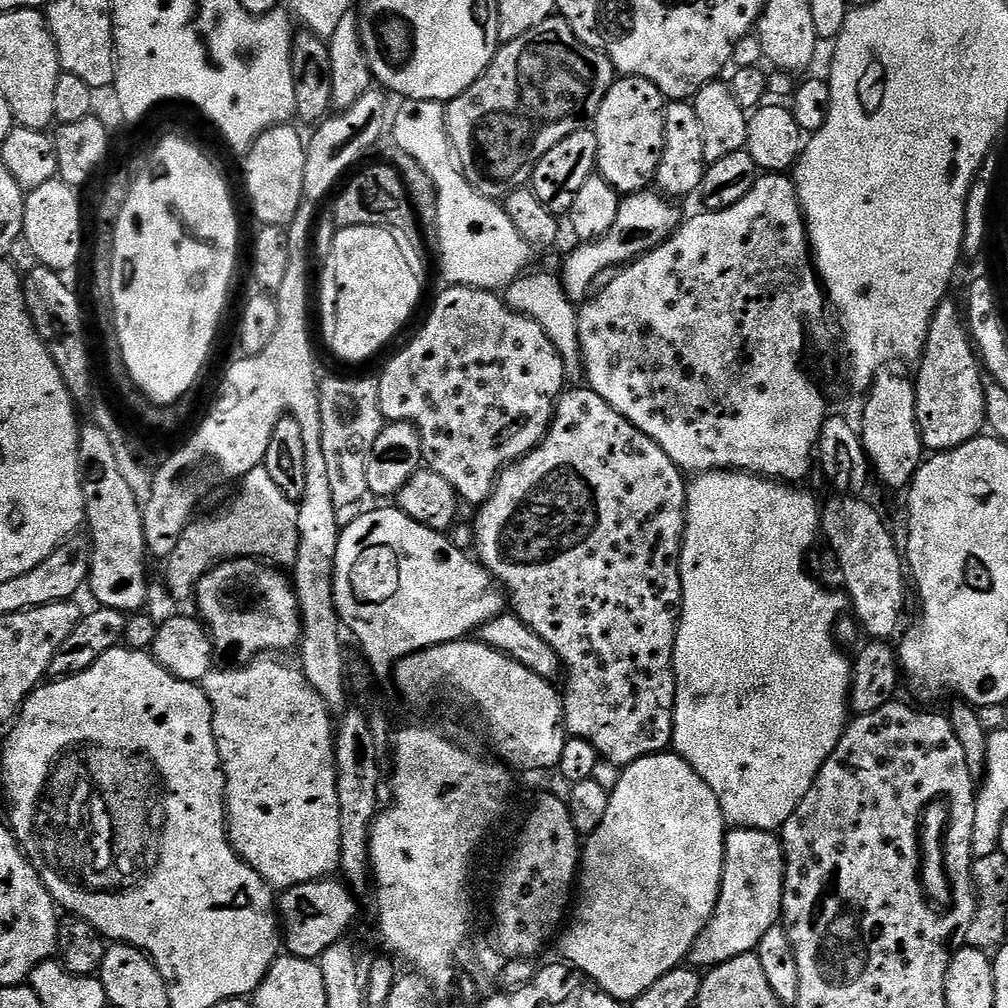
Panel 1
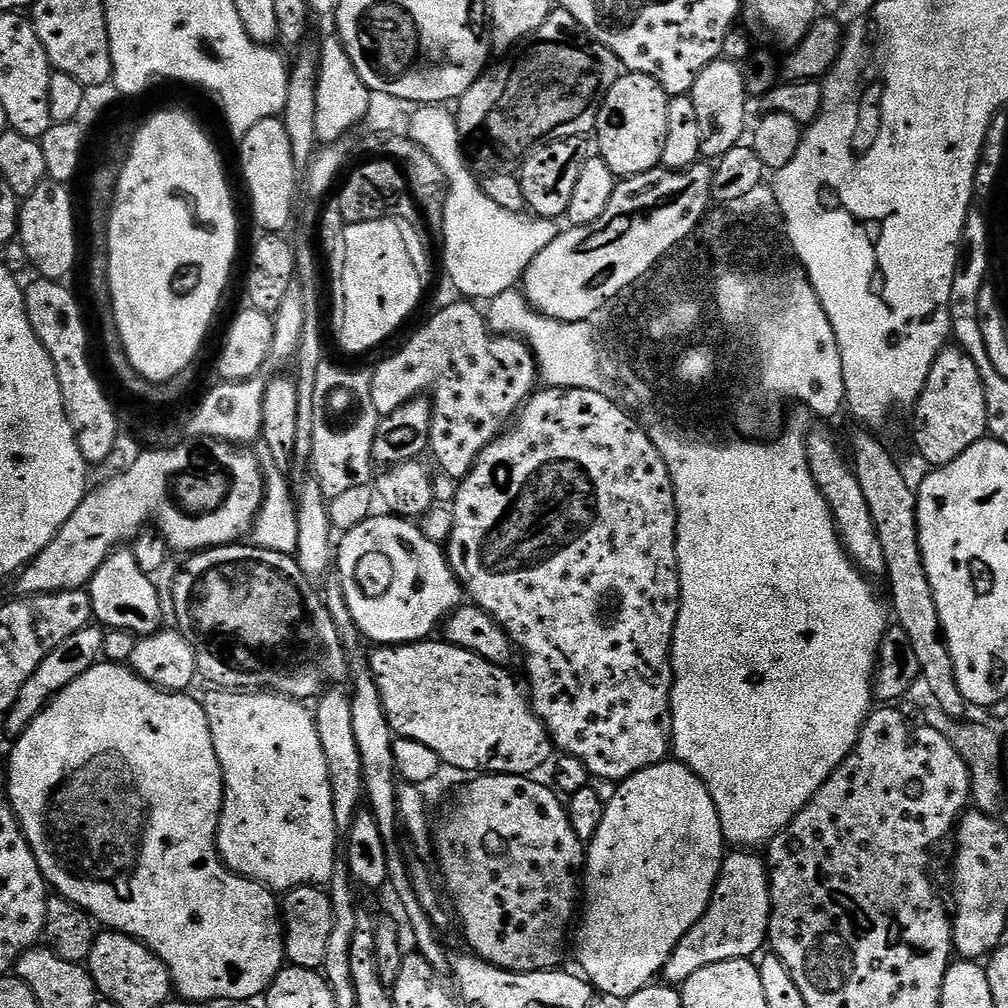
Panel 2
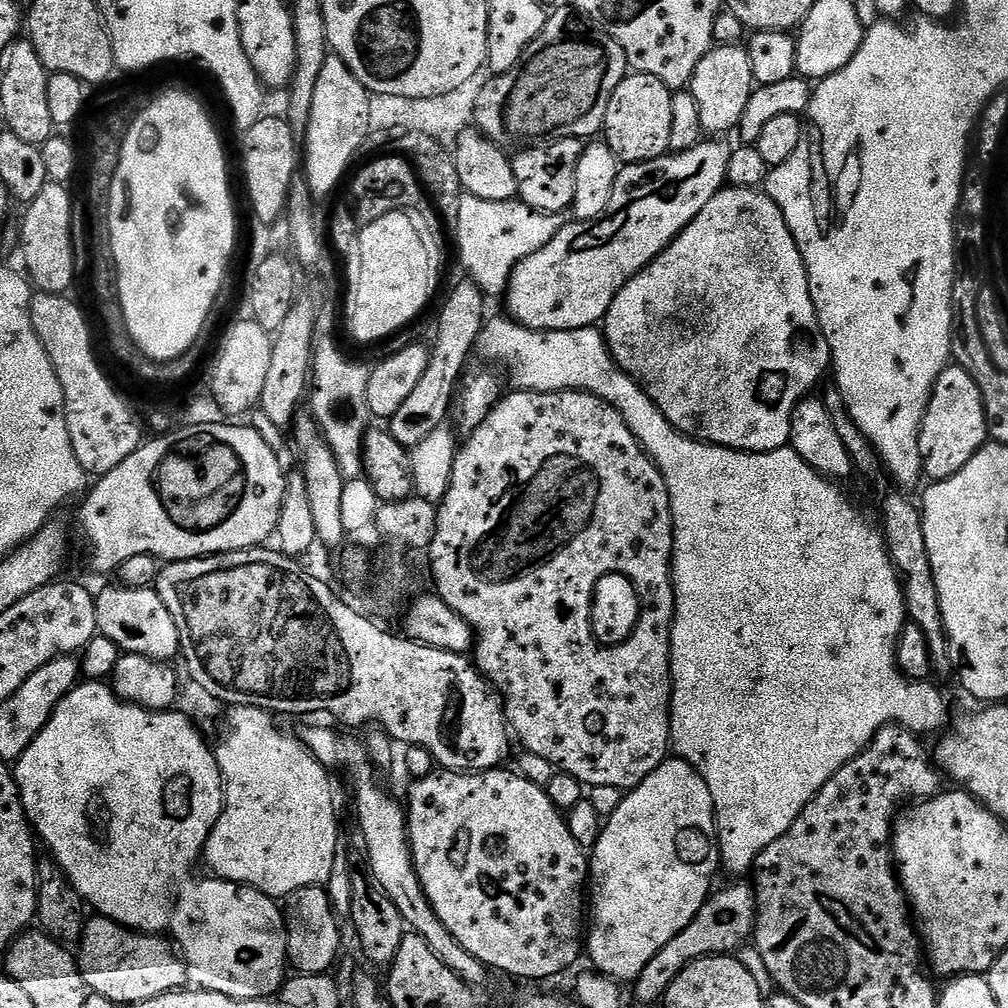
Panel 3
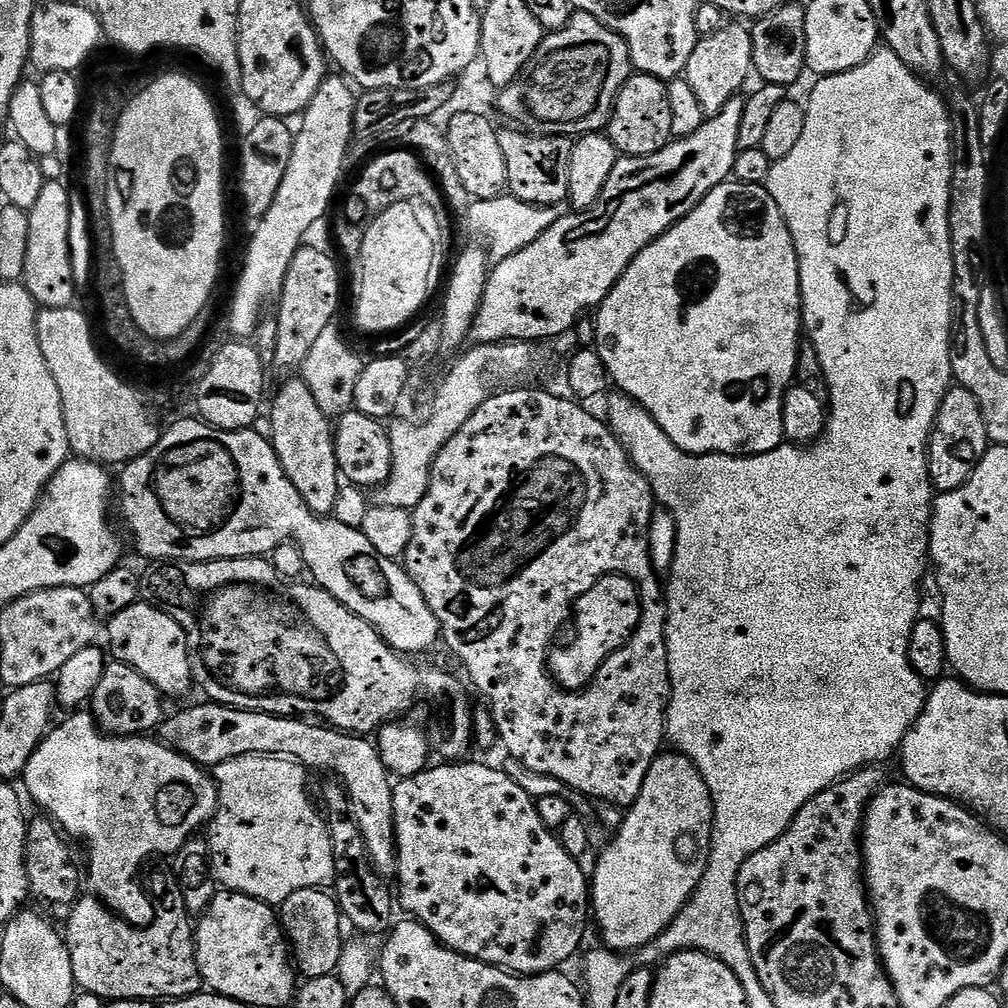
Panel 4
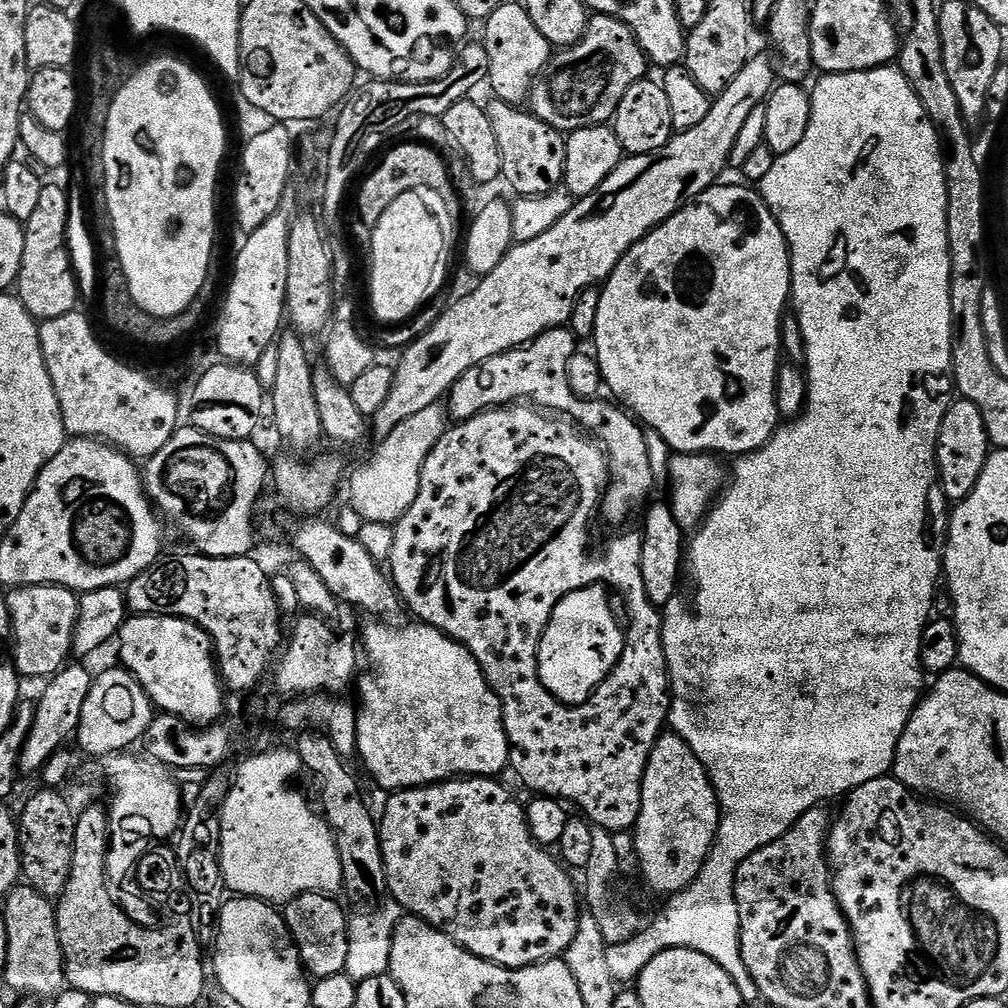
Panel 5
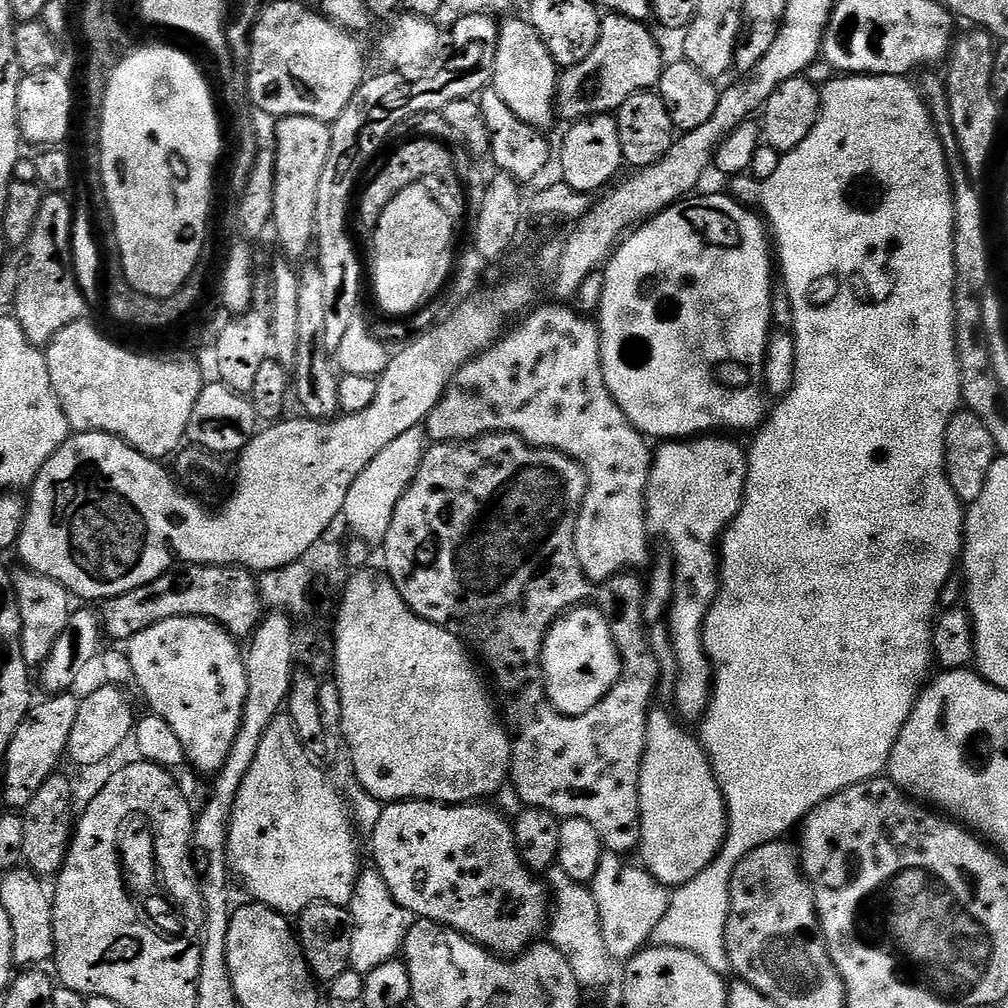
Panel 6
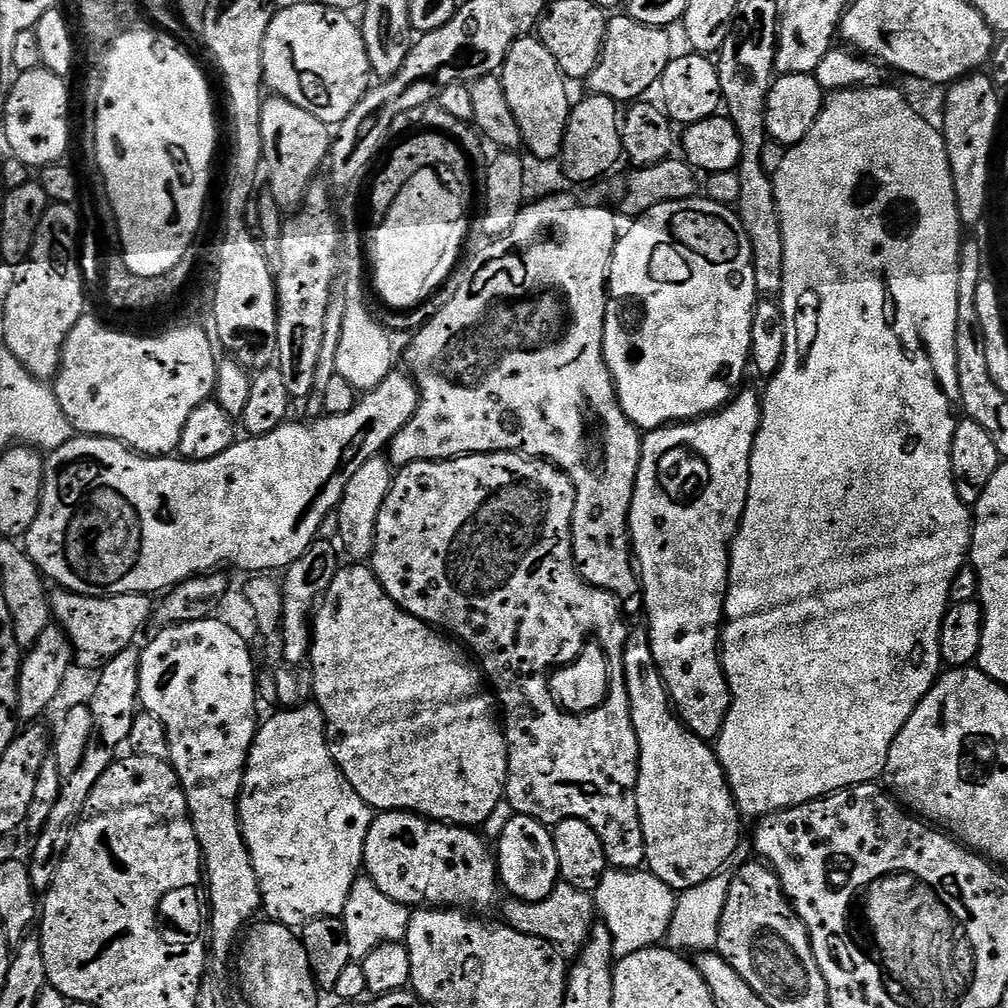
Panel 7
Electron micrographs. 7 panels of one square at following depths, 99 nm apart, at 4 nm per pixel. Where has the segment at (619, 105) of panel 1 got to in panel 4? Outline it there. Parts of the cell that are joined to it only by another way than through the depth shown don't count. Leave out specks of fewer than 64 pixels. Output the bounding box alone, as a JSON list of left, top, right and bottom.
[606,74,673,157]

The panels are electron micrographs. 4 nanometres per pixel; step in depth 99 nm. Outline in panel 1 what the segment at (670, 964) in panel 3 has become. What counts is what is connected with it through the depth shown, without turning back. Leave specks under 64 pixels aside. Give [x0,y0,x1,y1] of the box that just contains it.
[688,828,784,970]

